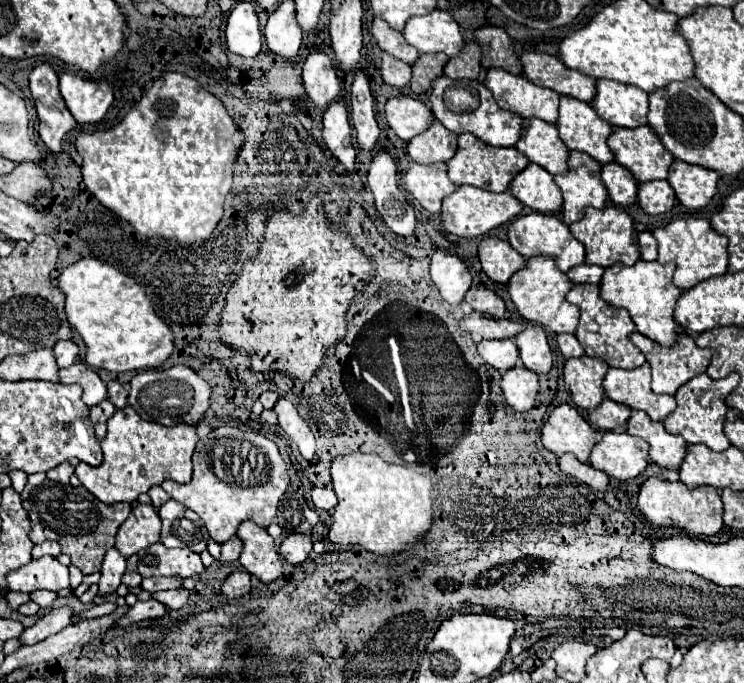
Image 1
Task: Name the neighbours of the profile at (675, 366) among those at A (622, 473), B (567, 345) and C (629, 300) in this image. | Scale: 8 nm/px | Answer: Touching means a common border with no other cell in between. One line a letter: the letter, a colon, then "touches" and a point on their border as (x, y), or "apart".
A: apart
B: apart
C: touches (657, 341)

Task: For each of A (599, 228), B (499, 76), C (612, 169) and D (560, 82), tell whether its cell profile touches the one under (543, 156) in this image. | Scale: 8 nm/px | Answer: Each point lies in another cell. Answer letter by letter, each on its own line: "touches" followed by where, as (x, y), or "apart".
A: apart
B: touches (540, 119)
C: apart
D: apart

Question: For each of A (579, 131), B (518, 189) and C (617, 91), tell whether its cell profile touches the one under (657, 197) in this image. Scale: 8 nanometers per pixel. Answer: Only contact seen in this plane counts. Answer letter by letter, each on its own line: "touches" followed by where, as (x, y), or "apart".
A: apart
B: apart
C: apart

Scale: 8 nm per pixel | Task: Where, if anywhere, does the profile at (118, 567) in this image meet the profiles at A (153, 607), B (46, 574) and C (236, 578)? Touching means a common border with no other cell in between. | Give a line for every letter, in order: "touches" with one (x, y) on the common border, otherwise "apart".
A: apart
B: apart
C: apart

